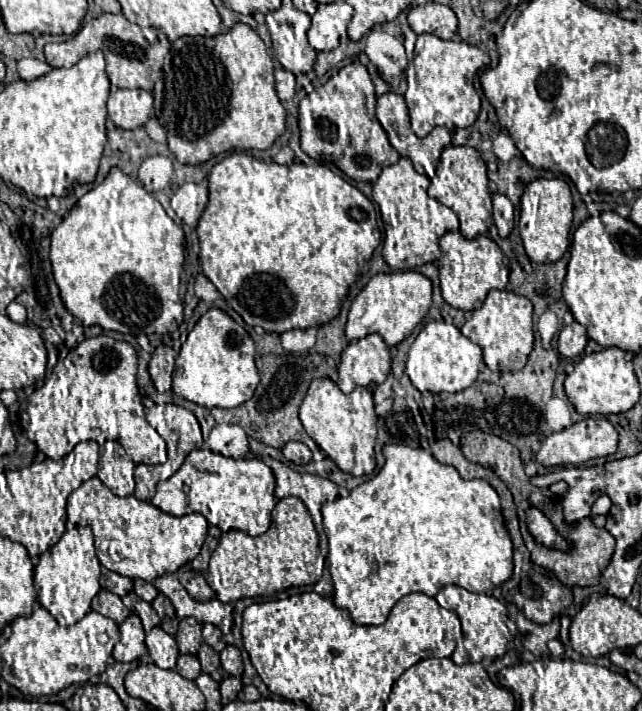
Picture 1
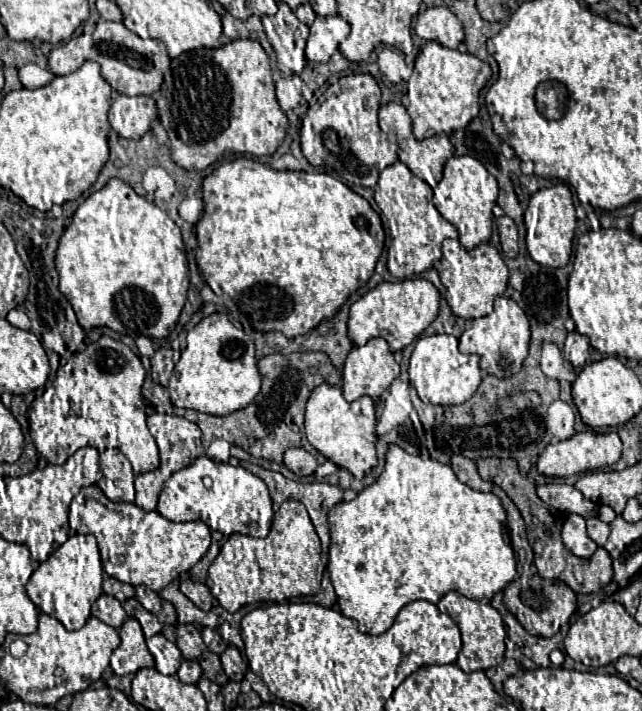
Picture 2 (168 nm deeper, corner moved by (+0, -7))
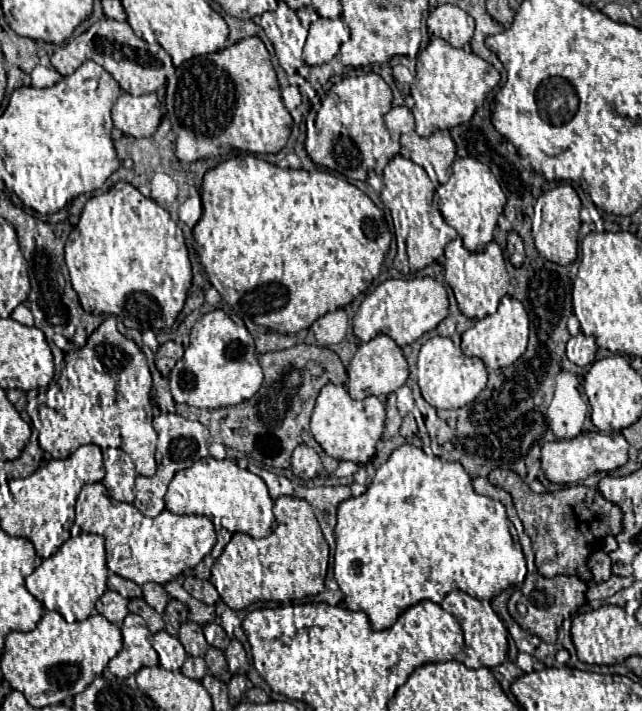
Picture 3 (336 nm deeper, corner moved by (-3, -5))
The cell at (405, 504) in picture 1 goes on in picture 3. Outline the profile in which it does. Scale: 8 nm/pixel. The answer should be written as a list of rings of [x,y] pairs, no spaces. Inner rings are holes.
[[[408,443],[398,447],[376,471],[366,493],[338,505],[338,525],[334,535],[334,577],[344,593],[344,603],[350,611],[364,611],[374,631],[392,627],[400,613],[418,601],[428,599],[442,603],[452,589],[490,601],[526,577],[522,547],[516,529],[506,517],[504,505],[486,495],[478,495],[472,489],[470,475],[460,463],[428,457],[422,449]]]

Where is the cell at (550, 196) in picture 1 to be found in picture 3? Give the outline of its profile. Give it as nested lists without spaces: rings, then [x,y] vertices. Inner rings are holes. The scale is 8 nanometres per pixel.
[[[570,185],[554,187],[538,197],[531,217],[532,236],[540,257],[558,263],[570,265],[578,255],[578,229],[580,229],[580,197]]]

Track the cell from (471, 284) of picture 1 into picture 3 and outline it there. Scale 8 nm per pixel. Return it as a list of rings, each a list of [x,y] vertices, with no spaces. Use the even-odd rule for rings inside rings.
[[[454,239],[446,245],[446,261],[444,261],[444,280],[454,291],[458,309],[462,315],[470,319],[482,319],[486,315],[496,313],[496,307],[500,299],[508,293],[508,271],[506,271],[506,261],[502,255],[502,249],[496,241],[490,241],[484,251],[472,253],[464,249],[462,239]]]

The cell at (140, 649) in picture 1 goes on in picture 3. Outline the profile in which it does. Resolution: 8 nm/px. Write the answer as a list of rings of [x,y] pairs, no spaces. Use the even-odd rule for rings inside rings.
[[[134,613],[126,615],[122,623],[122,637],[124,637],[122,651],[108,663],[108,669],[116,677],[124,679],[128,675],[138,673],[142,667],[158,665],[158,653],[150,645],[150,631],[140,615]]]

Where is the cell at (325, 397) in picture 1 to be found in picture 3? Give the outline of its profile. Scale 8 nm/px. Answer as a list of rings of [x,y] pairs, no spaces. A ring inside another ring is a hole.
[[[328,383],[320,389],[320,395],[316,399],[310,429],[314,439],[330,457],[364,465],[376,453],[376,441],[382,437],[384,431],[384,419],[386,419],[384,403],[380,403],[378,397],[370,395],[364,401],[354,401],[350,399],[346,387],[336,387]]]

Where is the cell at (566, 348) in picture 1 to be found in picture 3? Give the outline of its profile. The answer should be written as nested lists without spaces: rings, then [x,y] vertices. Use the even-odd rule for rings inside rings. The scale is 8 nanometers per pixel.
[[[578,333],[576,337],[570,337],[568,341],[568,359],[580,367],[586,367],[594,363],[596,355],[596,343],[594,337],[586,337],[584,333]]]

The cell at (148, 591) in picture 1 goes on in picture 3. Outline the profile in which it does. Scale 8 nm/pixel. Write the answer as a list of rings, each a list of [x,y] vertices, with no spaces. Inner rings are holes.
[[[146,583],[146,585],[142,585],[142,593],[144,593],[146,603],[152,609],[156,609],[158,613],[164,613],[164,607],[166,607],[166,603],[168,603],[170,597],[168,597],[168,593],[166,593],[166,589],[162,585],[158,585],[158,583]]]

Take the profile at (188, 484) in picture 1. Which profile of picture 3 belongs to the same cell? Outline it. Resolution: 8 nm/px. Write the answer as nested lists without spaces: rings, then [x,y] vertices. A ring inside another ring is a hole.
[[[204,457],[188,469],[178,471],[170,481],[166,493],[166,509],[176,515],[204,515],[213,522],[216,529],[228,529],[230,533],[246,533],[254,539],[266,537],[274,527],[274,501],[268,495],[266,483],[250,473],[240,469],[232,459],[214,459]]]

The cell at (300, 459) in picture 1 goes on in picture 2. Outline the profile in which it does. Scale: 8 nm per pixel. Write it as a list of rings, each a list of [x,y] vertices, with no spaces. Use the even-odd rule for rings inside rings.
[[[291,447],[285,451],[285,467],[291,469],[297,477],[307,477],[313,475],[317,469],[317,461],[311,453],[307,453],[301,447]]]

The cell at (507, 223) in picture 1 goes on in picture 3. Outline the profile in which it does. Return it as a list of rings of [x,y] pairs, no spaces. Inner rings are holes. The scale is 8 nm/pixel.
[[[508,231],[508,259],[514,267],[520,267],[522,261],[524,261],[524,245],[522,245],[522,239],[516,231]]]

